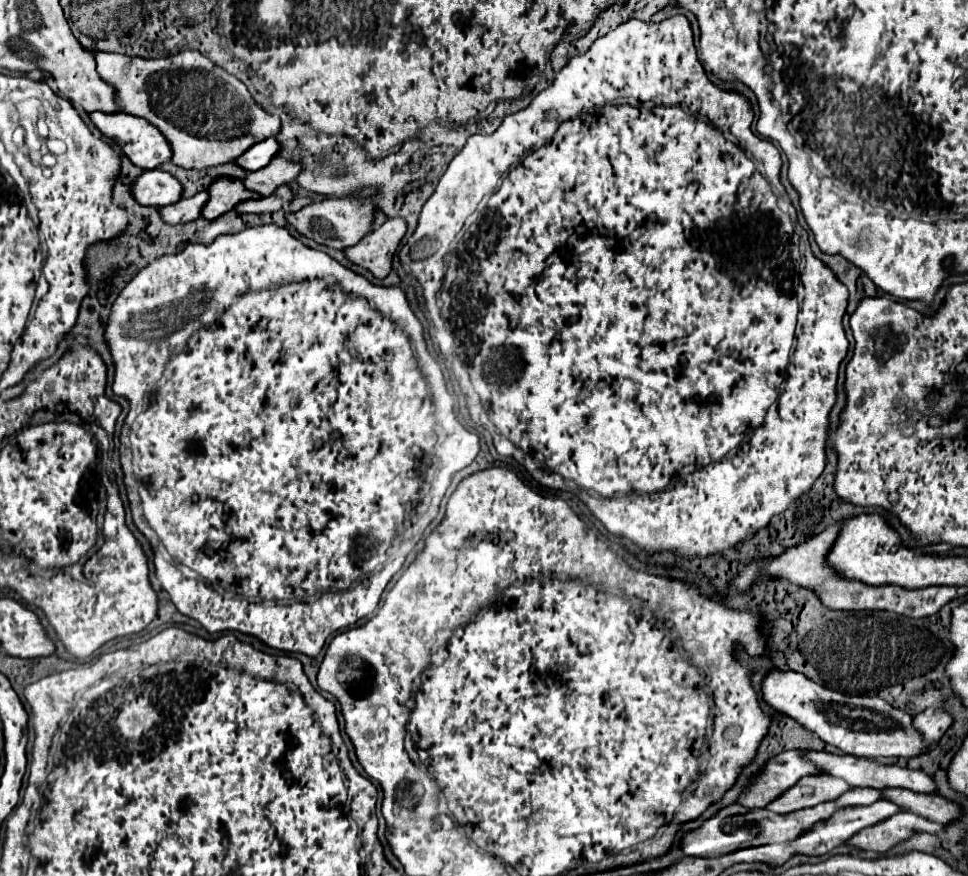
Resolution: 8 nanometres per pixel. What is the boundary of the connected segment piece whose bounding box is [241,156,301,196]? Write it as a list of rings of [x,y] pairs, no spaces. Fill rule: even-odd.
[[[275,156],[265,168],[247,172],[247,176],[241,182],[245,184],[245,188],[249,188],[261,196],[269,196],[277,186],[293,182],[295,176],[299,174],[299,170],[301,170],[299,164],[289,162],[281,156]]]

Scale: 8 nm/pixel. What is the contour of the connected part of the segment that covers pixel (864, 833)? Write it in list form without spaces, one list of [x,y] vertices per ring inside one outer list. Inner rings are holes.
[[[899,812],[893,814],[873,826],[863,828],[859,834],[855,834],[849,844],[853,848],[863,848],[863,850],[873,850],[873,852],[887,852],[895,842],[911,836],[911,832],[939,832],[943,830],[943,824],[929,822],[921,816],[909,814],[909,812]]]

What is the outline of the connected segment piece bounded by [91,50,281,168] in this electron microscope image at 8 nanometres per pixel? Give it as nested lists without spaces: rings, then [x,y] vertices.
[[[91,50],[97,62],[97,74],[103,82],[115,88],[115,104],[133,116],[145,118],[153,124],[171,146],[171,162],[181,168],[207,168],[223,162],[233,162],[241,150],[253,146],[253,142],[261,142],[261,138],[277,136],[281,122],[277,116],[267,114],[261,106],[255,104],[245,84],[241,84],[235,76],[229,76],[225,70],[207,60],[201,52],[179,52],[167,58],[131,58],[125,54]]]

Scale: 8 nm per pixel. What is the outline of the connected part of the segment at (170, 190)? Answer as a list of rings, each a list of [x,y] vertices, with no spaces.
[[[155,168],[155,170],[143,170],[133,182],[131,182],[131,196],[143,204],[143,206],[167,206],[181,198],[181,184],[167,172]]]

